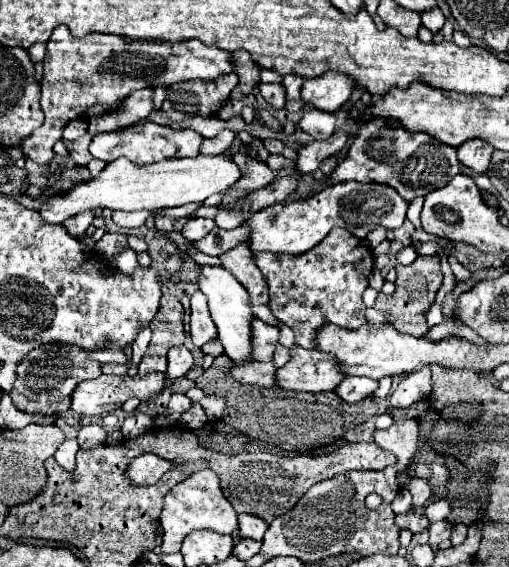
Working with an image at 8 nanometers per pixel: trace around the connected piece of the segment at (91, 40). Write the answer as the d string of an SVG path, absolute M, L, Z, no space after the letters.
M57 26L53 30L47 42L43 66L41 108L45 122L21 142L23 154L39 166L51 164L55 158L53 146L57 140L61 140L65 126L71 120L81 118L85 110L95 104L115 104L141 88L171 86L185 80L213 80L221 74L233 72L231 54L217 46L205 46L201 40L127 40L125 36L97 32L75 38L67 26Z

